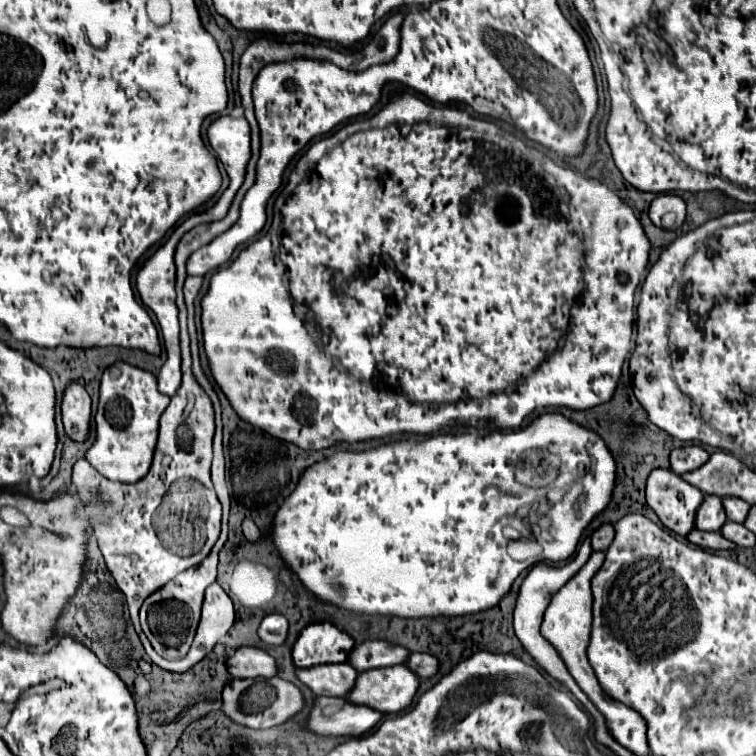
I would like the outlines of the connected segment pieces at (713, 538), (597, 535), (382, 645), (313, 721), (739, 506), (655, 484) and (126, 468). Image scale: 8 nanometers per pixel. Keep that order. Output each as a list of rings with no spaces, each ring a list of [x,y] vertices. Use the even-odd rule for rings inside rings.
[[[693,530],[687,540],[695,546],[701,548],[709,548],[709,550],[735,550],[737,546],[733,542],[729,542],[727,538],[721,536],[721,532],[701,532],[701,530]]]
[[[603,524],[599,530],[595,530],[595,532],[591,534],[591,548],[593,548],[595,552],[597,552],[597,550],[605,552],[605,550],[609,548],[609,544],[613,542],[613,536],[615,536],[613,526],[611,526],[611,524]]]
[[[367,640],[349,654],[349,662],[353,664],[355,670],[365,672],[371,668],[405,664],[409,654],[411,652],[399,644],[393,644],[387,640]]]
[[[319,696],[307,720],[307,728],[321,736],[361,736],[375,728],[381,718],[381,712],[353,704],[347,698]]]
[[[727,496],[727,498],[723,498],[723,508],[725,508],[727,520],[743,524],[745,518],[747,518],[747,514],[749,514],[749,508],[751,508],[751,506],[747,506],[747,502],[743,502],[743,500],[739,500],[739,498],[729,498],[729,496]]]
[[[653,470],[647,480],[647,504],[665,528],[687,536],[695,528],[695,514],[705,494],[671,470]]]
[[[115,362],[103,372],[99,388],[99,408],[95,416],[95,442],[87,450],[87,462],[99,470],[101,476],[125,484],[141,480],[151,466],[157,428],[169,398],[159,394],[157,378],[145,370],[133,368],[125,362]]]

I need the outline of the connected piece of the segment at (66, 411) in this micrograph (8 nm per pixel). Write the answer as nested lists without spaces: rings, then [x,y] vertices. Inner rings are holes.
[[[77,382],[69,384],[61,404],[65,434],[73,442],[85,442],[89,436],[89,418],[91,418],[91,398],[85,388]]]

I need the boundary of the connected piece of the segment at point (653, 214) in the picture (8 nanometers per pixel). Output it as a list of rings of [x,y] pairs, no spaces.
[[[661,194],[649,206],[649,218],[659,228],[661,228],[661,218],[667,212],[675,214],[673,228],[679,228],[683,224],[683,220],[685,220],[685,202],[681,200],[681,196],[677,196],[677,194]]]

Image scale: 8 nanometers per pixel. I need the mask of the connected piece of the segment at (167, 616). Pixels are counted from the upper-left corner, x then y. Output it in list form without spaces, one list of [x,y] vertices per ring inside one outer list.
[[[215,546],[201,564],[177,574],[171,582],[167,582],[163,588],[145,598],[141,606],[141,628],[159,656],[167,660],[179,660],[187,654],[195,636],[195,628],[199,624],[203,592],[209,584],[215,582],[217,576],[217,554],[219,546]]]

